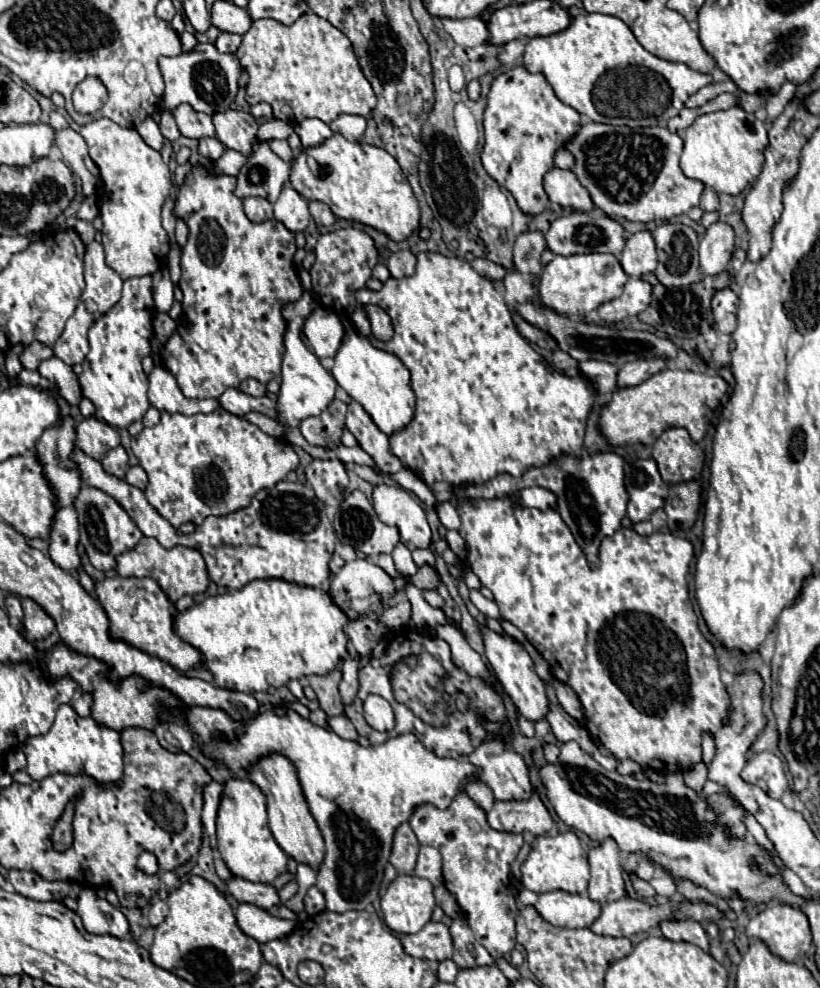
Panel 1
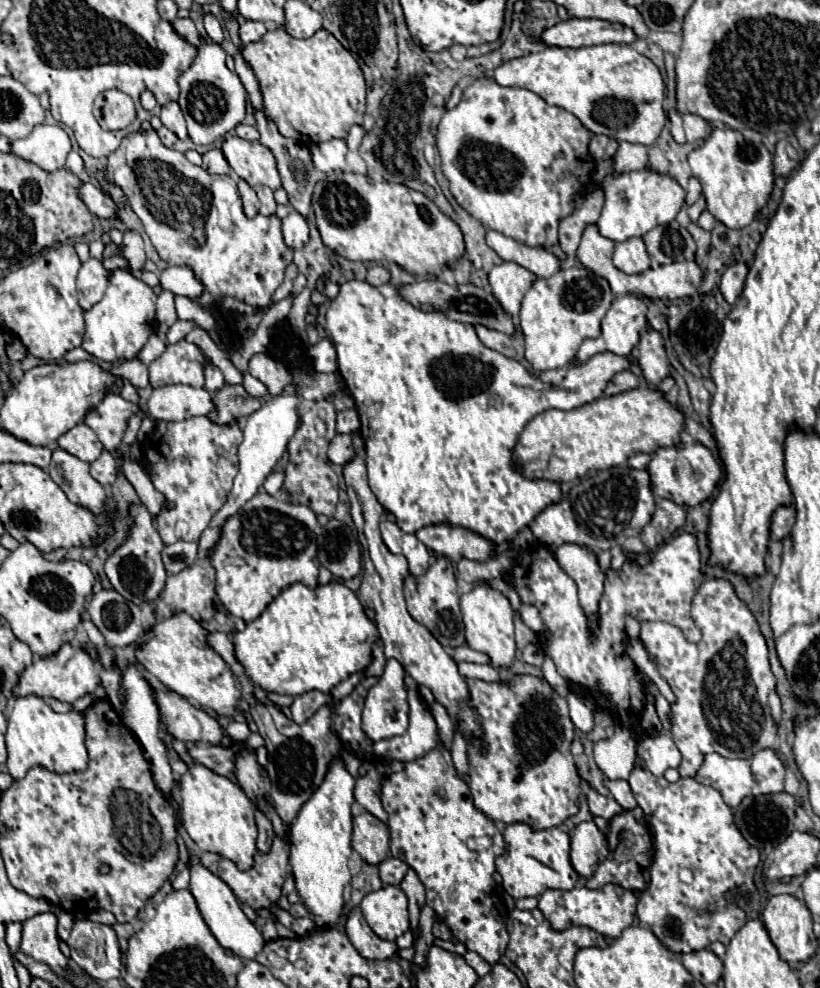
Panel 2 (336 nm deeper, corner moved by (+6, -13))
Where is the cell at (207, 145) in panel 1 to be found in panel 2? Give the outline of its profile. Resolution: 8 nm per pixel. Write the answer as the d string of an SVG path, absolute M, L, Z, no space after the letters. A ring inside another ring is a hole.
M212 148L204 154L204 164L202 168L208 172L208 174L230 174L230 166L222 154L220 148Z

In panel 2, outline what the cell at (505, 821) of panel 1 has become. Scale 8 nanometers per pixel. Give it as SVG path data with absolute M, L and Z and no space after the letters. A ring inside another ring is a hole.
M516 676L512 684L466 680L470 686L470 704L478 710L480 724L484 728L484 742L488 742L488 754L482 756L482 740L468 744L470 762L470 790L474 806L484 812L492 822L528 822L532 830L548 830L560 826L568 816L578 812L580 776L576 770L570 744L574 738L574 724L568 716L568 704L558 696L544 680L534 676Z

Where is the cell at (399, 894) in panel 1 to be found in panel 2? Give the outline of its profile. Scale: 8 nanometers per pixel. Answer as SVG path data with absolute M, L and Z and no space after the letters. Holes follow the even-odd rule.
M382 886L376 892L370 892L360 910L368 926L384 940L396 940L406 930L408 924L408 898L398 886Z

